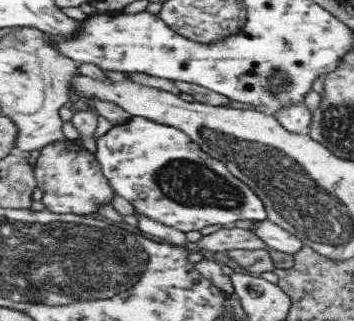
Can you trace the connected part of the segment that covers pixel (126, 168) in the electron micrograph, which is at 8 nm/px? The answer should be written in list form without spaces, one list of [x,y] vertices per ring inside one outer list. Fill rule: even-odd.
[[[133,116],[129,124],[115,126],[108,133],[97,137],[95,153],[117,195],[130,201],[138,214],[150,217],[153,221],[168,227],[190,233],[210,225],[224,227],[236,221],[262,222],[269,219],[263,198],[251,186],[236,177],[224,162],[212,158],[203,151],[184,130],[163,125],[162,122],[152,121],[146,117]]]

